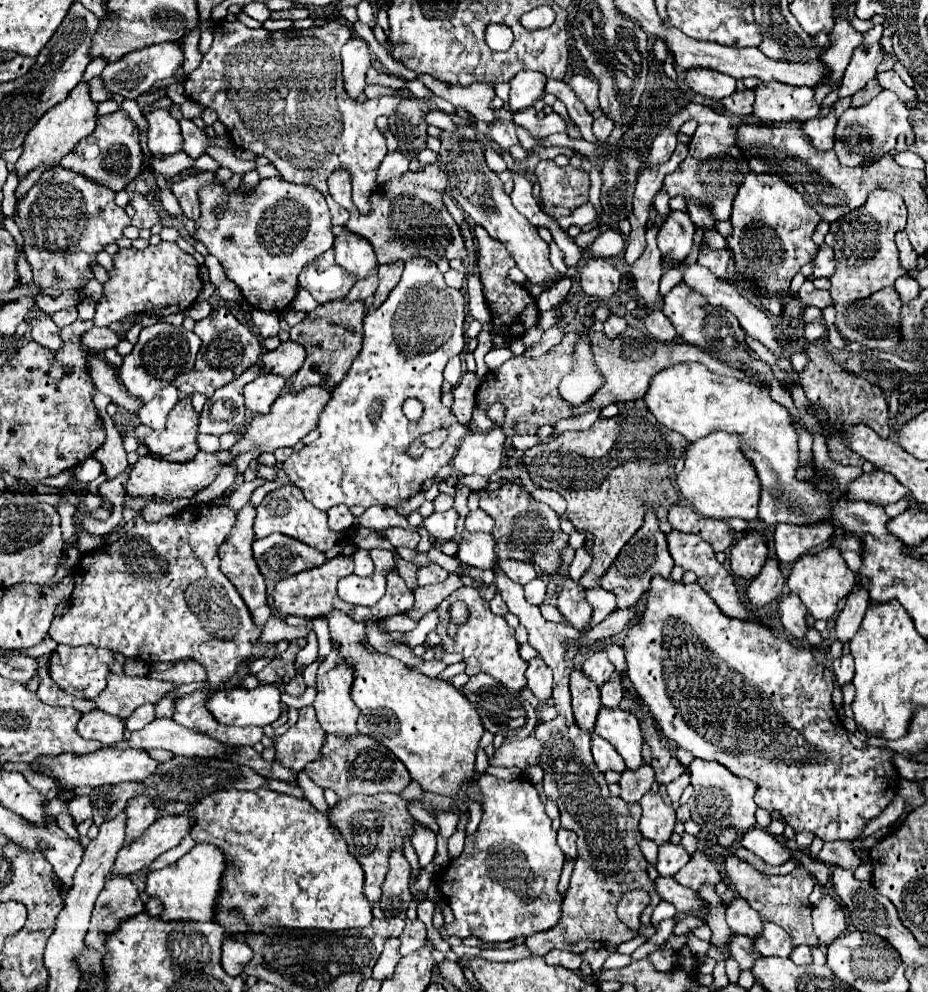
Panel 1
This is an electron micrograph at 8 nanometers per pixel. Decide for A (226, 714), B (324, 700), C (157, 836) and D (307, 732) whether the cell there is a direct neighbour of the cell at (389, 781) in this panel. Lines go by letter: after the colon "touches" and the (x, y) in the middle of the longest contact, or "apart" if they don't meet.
A: apart
B: touches (342, 735)
C: apart
D: touches (321, 753)

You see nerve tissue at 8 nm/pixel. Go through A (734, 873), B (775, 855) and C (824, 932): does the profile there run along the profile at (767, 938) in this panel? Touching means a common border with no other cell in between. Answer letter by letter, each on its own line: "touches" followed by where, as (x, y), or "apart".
A: touches (783, 930)
B: apart
C: apart

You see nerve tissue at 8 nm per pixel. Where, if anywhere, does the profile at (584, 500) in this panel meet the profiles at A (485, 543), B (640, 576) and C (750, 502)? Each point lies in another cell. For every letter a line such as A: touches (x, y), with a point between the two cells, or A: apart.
A: apart
B: touches (632, 536)
C: touches (677, 488)

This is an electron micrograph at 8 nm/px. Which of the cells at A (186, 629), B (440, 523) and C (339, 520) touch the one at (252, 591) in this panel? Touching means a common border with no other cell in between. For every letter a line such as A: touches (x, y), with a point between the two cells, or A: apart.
A: touches (230, 580)
B: apart
C: apart

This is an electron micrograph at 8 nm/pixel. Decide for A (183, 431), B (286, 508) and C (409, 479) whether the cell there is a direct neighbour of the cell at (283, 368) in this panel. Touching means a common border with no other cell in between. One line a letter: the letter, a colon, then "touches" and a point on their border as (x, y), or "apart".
A: apart
B: apart
C: apart

